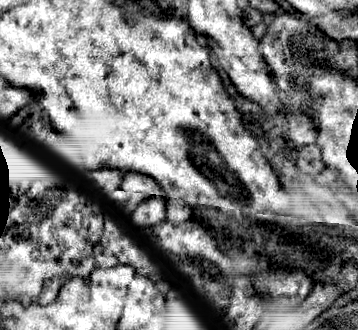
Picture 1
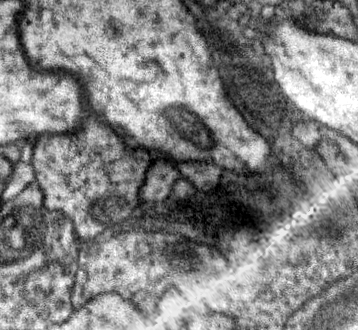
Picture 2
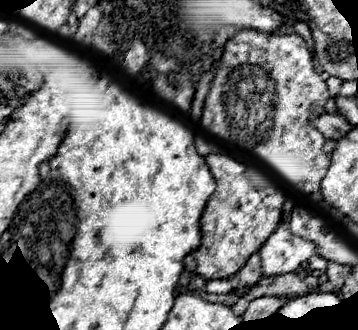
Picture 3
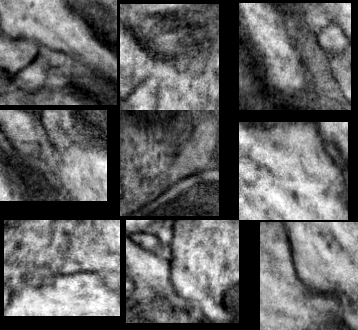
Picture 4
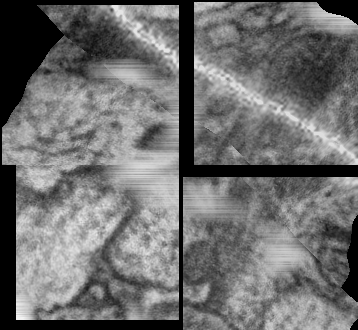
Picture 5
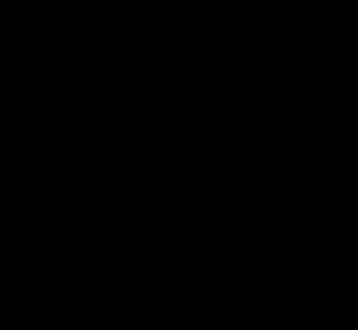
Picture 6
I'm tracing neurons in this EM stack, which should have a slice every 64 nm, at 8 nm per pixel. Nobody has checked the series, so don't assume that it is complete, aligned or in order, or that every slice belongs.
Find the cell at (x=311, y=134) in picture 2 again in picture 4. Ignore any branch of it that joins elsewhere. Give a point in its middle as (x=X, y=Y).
(x=315, y=16)

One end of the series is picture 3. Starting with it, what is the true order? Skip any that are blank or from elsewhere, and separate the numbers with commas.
3, 1, 4, 2, 5

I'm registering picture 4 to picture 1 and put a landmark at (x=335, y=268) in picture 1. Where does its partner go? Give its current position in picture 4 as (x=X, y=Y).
(x=188, y=143)

